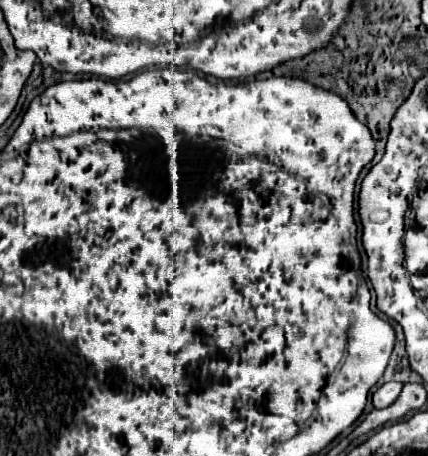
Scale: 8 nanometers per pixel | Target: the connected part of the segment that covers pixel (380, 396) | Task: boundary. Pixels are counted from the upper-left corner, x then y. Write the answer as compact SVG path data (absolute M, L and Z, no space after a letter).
M387 382L387 384L383 384L373 394L373 406L375 408L387 408L387 406L391 406L397 400L401 388L403 388L403 384L399 384L399 382Z

